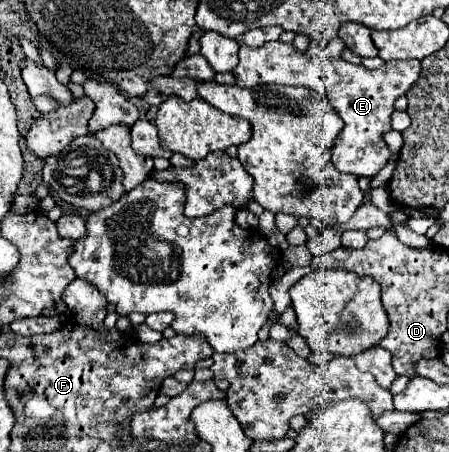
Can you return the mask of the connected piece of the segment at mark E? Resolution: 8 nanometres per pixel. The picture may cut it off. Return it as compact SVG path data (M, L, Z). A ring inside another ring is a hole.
M238 41L238 65L232 75L238 87L254 87L260 83L280 83L280 85L300 85L318 91L328 99L336 113L344 119L344 129L338 133L332 147L332 161L338 171L372 177L390 159L390 149L384 141L384 133L390 127L390 115L394 113L394 101L418 81L420 61L386 61L380 69L368 71L364 65L354 65L338 59L310 57L308 51L298 51L290 43L274 41L262 47L248 47Z

